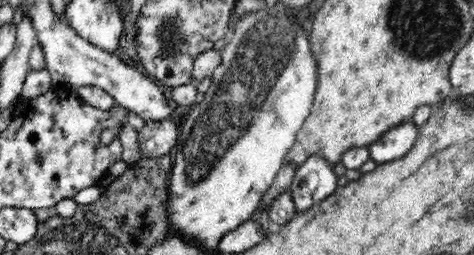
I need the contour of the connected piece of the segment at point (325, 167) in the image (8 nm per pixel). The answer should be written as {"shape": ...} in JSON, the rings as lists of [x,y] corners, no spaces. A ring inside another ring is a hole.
{"shape":[[[319,153],[309,155],[298,166],[289,188],[296,211],[307,211],[315,203],[331,196],[337,186],[337,176],[331,163]]]}

